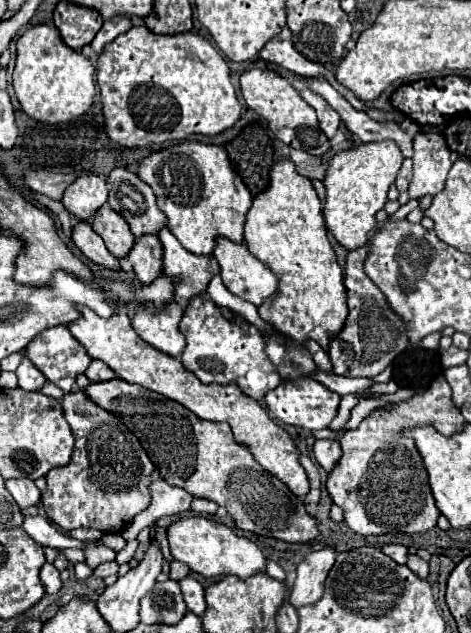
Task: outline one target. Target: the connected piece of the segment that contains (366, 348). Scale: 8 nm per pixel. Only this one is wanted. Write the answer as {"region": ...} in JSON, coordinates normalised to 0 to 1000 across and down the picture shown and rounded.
{"region":[[[786,385],[769,392],[743,395],[735,401],[735,423],[730,423],[730,452],[739,461],[739,487],[743,496],[730,509],[730,518],[713,534],[701,537],[701,569],[709,575],[709,588],[722,594],[798,594],[824,575],[837,572],[845,559],[866,550],[866,528],[862,528],[862,506],[849,496],[837,496],[811,458],[777,436],[773,411],[786,398]]]}

